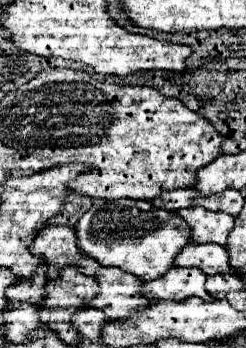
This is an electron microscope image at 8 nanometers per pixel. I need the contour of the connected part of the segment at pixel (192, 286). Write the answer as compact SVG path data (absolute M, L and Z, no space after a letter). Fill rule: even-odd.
M172 267L162 279L144 283L142 295L152 301L160 301L160 299L180 301L192 295L206 301L214 301L214 297L204 291L204 281L206 275L194 267Z

